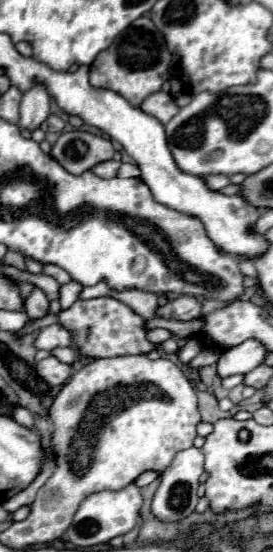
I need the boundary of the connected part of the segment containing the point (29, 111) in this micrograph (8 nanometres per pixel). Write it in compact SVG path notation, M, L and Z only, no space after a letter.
M37 82L33 88L23 92L19 126L27 128L27 130L39 128L39 124L49 116L49 104L51 104L51 96L49 96L45 84Z

